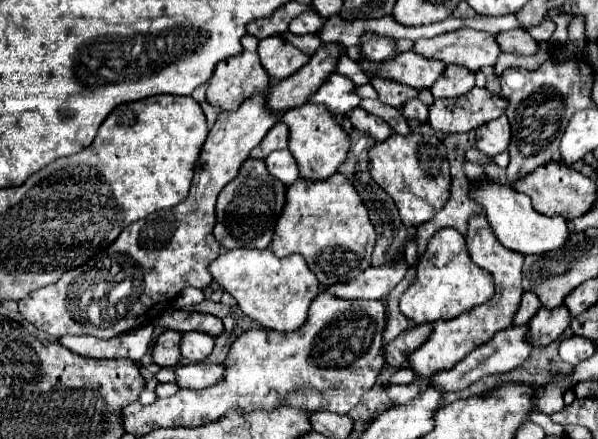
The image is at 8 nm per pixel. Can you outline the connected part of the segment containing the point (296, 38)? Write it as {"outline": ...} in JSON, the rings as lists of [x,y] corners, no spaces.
{"outline":[[[287,31],[287,33],[283,33],[283,39],[287,39],[293,47],[297,47],[299,51],[303,51],[309,57],[321,47],[321,41],[315,33],[313,35],[293,35],[293,33]]]}

